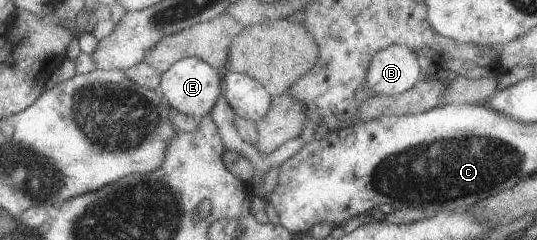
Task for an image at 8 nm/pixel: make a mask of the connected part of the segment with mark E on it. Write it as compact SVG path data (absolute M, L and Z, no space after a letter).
M188 57L175 62L170 70L161 76L161 89L166 100L177 111L201 118L212 113L219 96L224 94L223 75L217 68L197 57Z

